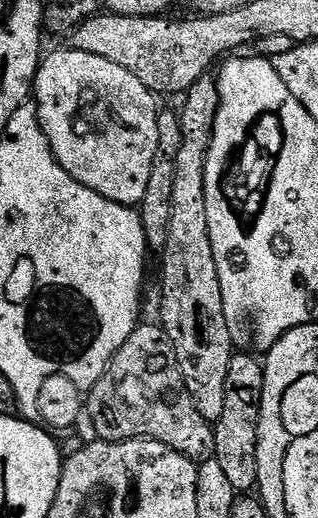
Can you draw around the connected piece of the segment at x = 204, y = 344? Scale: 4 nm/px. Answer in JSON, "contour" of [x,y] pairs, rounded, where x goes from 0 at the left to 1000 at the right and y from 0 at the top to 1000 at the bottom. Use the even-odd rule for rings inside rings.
{"contour":[[[670,145],[635,147],[569,195],[566,290],[547,299],[553,346],[541,351],[541,429],[528,429],[528,467],[503,481],[509,494],[509,612],[503,624],[553,676],[591,761],[629,792],[629,807],[682,819],[704,799],[704,737],[717,730],[717,699],[742,685],[723,653],[723,631],[704,614],[704,583],[692,560],[692,529],[667,490],[667,459],[654,452],[654,390],[642,336],[648,307],[673,257],[673,236],[692,181]]]}

